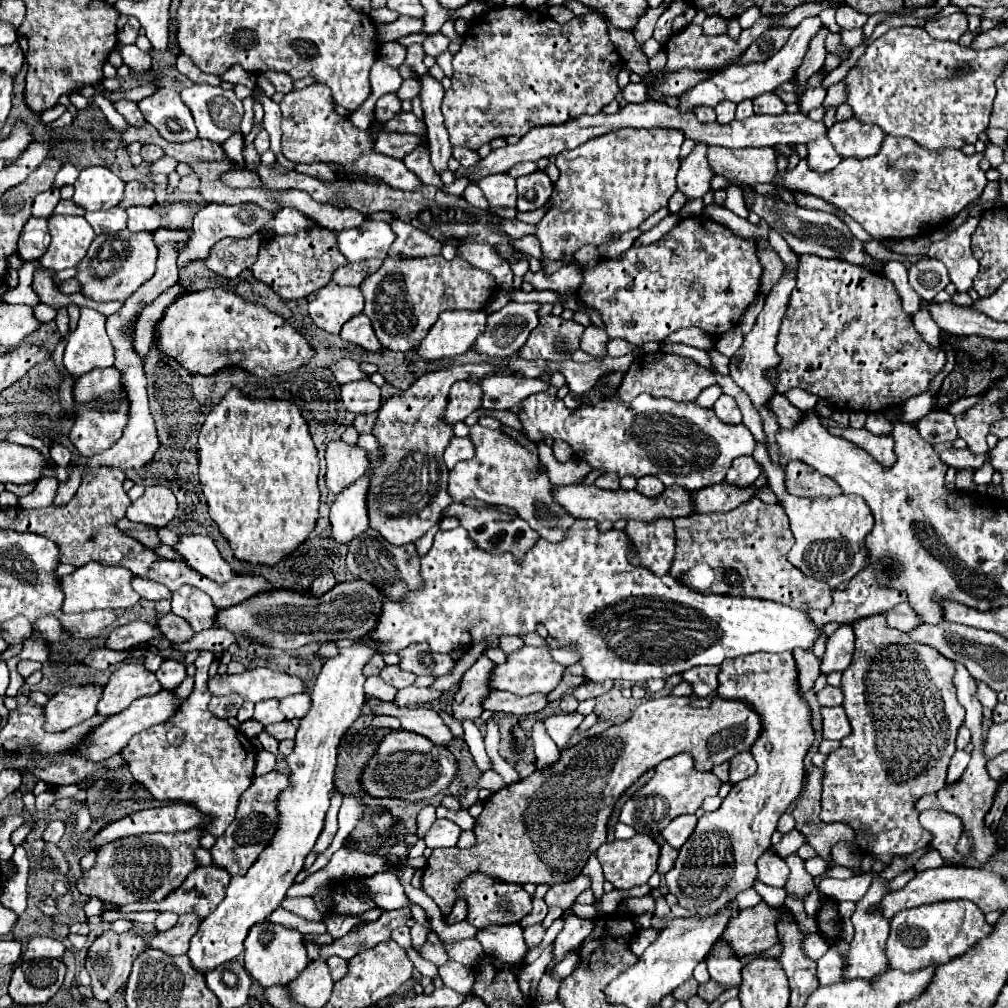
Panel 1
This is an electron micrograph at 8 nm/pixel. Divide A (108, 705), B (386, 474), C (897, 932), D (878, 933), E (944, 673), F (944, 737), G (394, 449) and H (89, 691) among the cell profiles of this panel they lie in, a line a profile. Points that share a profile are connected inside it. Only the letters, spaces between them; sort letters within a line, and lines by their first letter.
A
B G
C
D
E F
H

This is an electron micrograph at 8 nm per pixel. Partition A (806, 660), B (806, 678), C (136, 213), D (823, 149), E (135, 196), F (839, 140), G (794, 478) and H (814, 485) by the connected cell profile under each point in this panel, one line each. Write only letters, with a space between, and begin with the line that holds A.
A B
C
D
E
F
G H

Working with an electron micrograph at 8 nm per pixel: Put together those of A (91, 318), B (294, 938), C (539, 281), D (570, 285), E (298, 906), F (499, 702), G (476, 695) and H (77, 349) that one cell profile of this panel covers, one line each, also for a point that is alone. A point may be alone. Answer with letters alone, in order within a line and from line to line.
A H
B
C D
E
F
G

